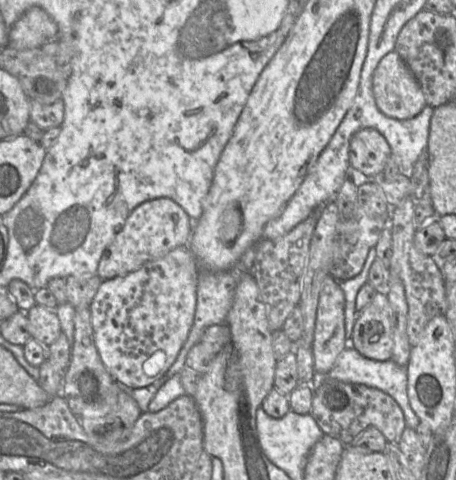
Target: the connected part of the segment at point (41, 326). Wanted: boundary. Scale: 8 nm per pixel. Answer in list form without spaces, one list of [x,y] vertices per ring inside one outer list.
[[[35,304],[26,313],[31,337],[45,347],[51,345],[62,333],[55,310]]]

